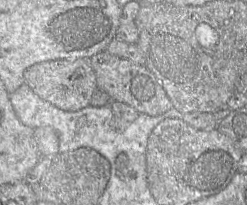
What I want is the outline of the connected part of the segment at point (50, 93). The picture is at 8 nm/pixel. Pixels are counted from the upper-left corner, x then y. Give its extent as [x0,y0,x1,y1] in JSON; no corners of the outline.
[24,59,97,111]

